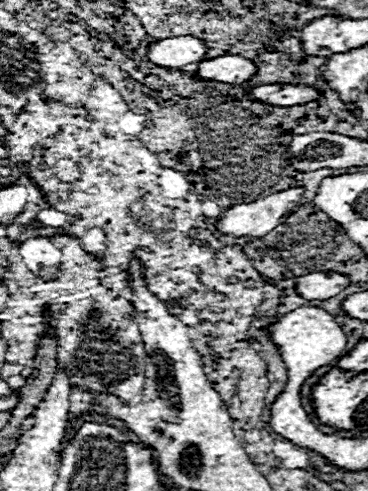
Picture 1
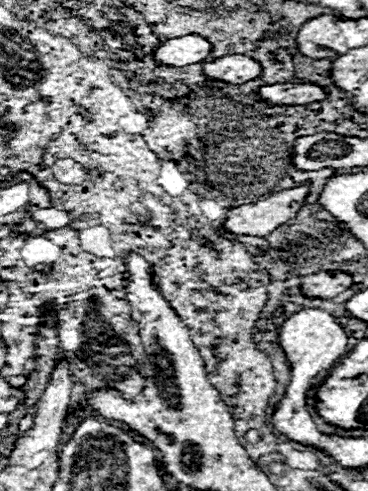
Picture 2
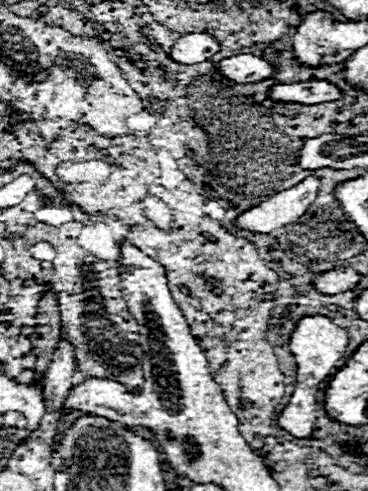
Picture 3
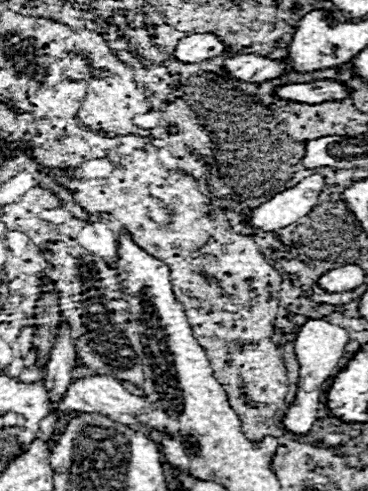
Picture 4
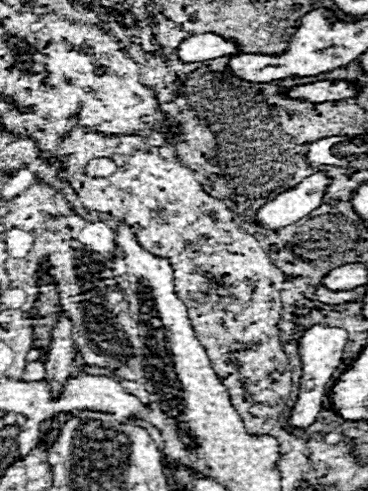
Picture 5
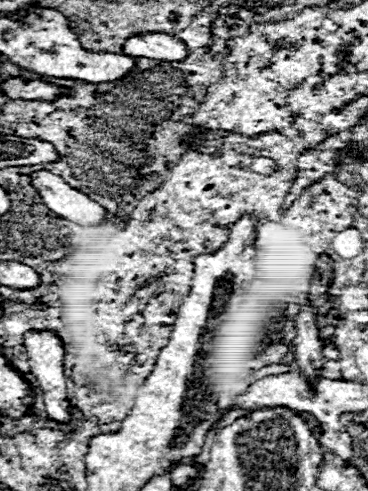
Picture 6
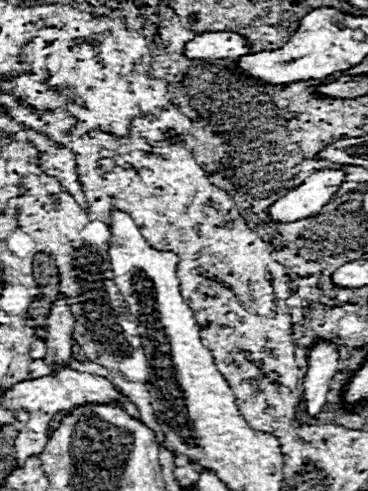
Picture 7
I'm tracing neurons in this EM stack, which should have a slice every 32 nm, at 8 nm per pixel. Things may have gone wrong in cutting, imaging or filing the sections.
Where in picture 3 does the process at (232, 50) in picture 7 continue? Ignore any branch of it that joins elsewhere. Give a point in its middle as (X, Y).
(192, 48)

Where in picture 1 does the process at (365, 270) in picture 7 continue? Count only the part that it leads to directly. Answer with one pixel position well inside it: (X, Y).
(314, 287)

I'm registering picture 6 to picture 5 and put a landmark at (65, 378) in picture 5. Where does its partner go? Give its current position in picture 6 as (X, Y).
(302, 378)

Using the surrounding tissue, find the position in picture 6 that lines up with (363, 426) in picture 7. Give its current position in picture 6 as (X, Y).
(4, 426)

